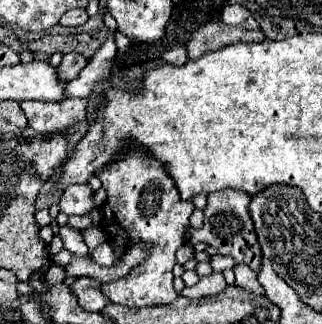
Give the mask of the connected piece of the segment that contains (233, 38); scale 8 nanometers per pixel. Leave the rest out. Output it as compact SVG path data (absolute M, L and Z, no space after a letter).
M208 22L192 34L186 48L188 48L188 58L198 60L200 56L214 52L214 50L220 50L230 44L238 44L238 42L252 44L252 42L260 42L264 38L266 36L262 32L250 32L246 28L228 26L224 22Z

